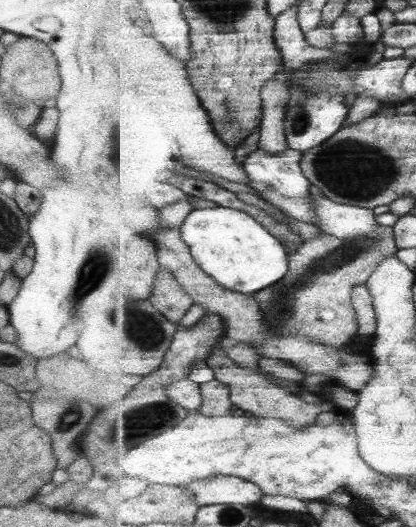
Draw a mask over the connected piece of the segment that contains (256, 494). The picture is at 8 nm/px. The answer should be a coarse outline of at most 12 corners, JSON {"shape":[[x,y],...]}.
{"shape":[[218,475],[193,482],[202,507],[250,507],[265,494],[259,484]]}

